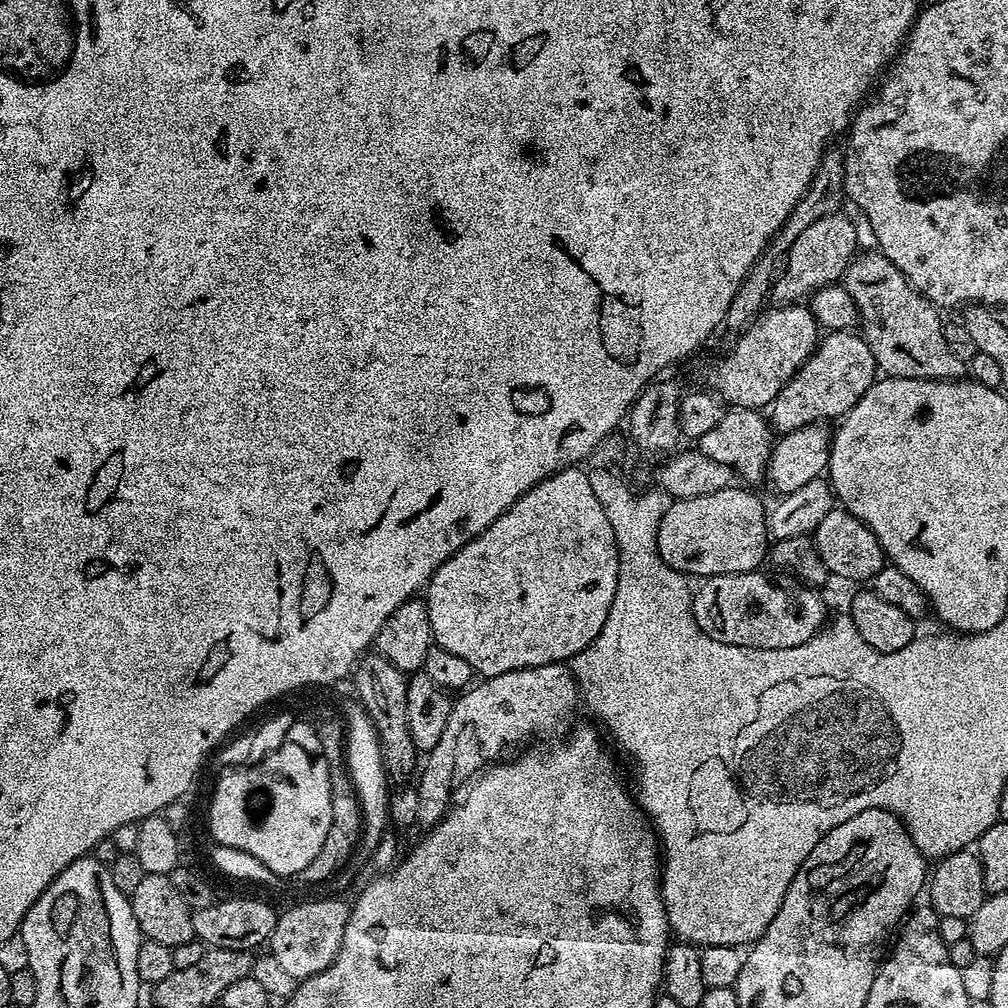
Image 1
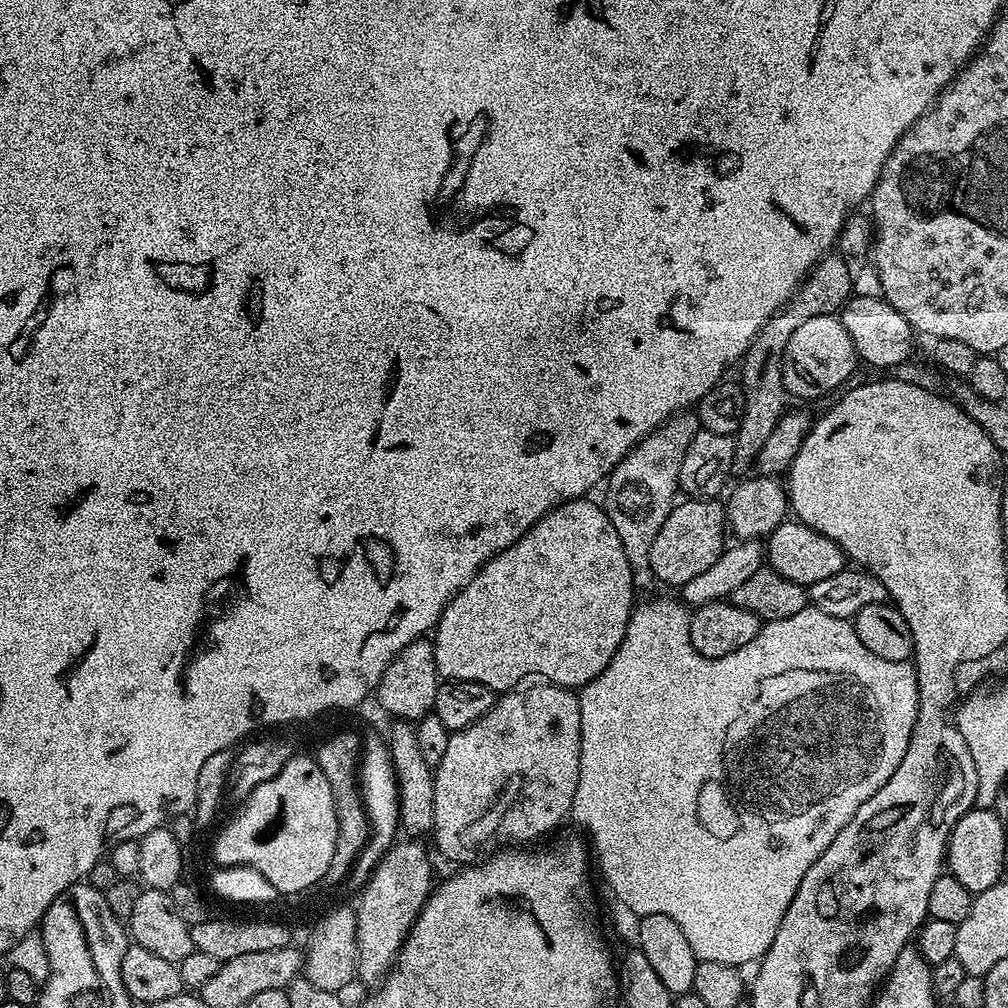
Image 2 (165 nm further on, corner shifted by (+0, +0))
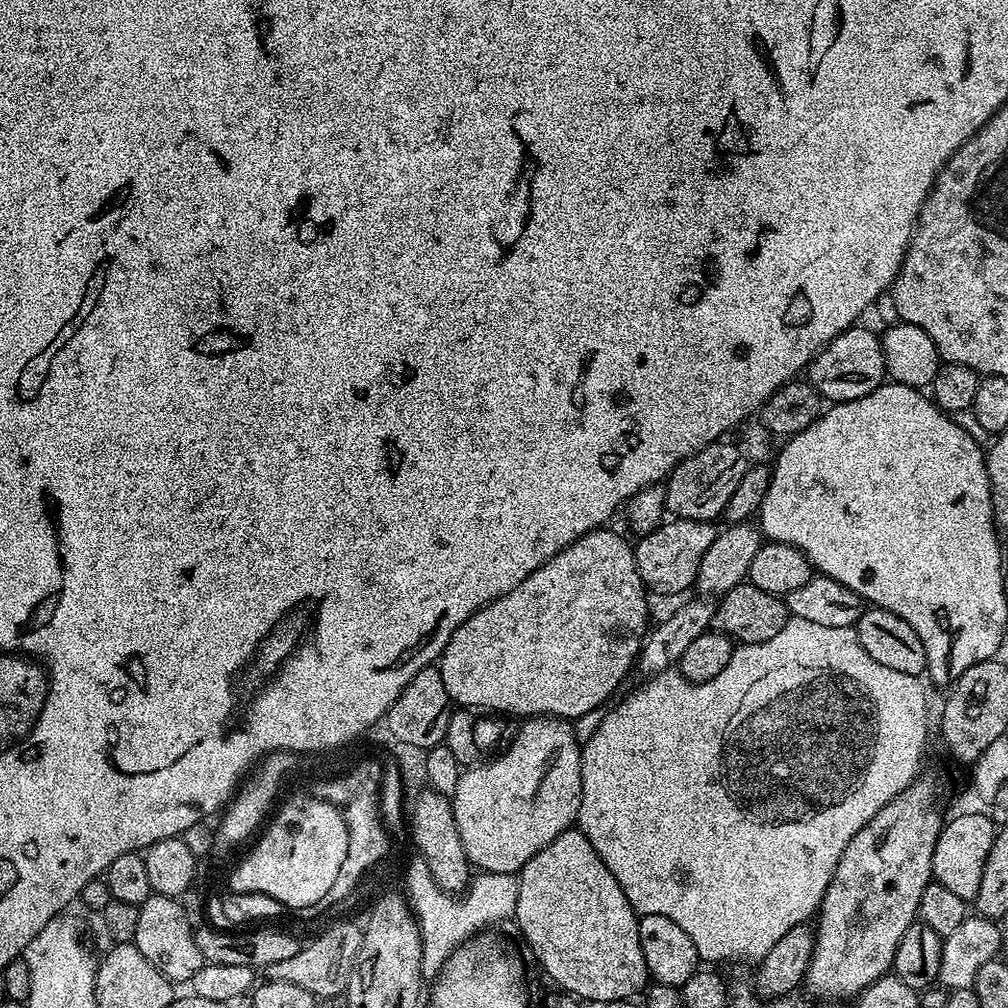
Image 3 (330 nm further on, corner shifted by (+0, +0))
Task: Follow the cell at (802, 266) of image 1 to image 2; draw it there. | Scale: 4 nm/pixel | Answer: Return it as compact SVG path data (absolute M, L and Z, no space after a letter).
M840 254L822 257L812 267L803 284L788 299L788 303L768 320L766 326L762 326L762 330L741 359L738 365L738 383L744 389L744 413L740 428L734 437L735 467L737 464L740 468L751 469L755 465L758 450L766 446L766 438L770 438L774 426L778 426L780 417L789 407L790 397L782 382L782 365L790 334L794 334L794 330L798 330L798 326L802 326L802 322L809 318L839 313L853 295L852 272L847 263L849 264L849 261Z

